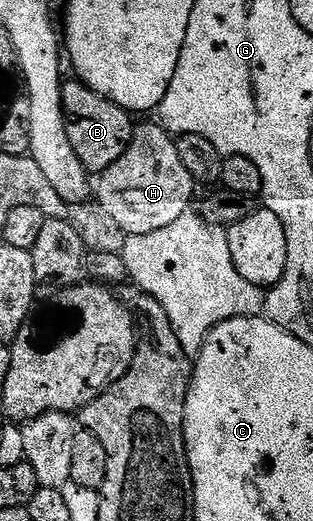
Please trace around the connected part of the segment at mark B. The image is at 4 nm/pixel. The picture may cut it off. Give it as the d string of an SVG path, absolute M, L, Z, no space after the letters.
M79 80L64 82L62 104L64 117L68 119L66 132L70 136L70 144L74 144L74 152L78 152L78 160L87 168L89 175L99 176L114 164L126 152L132 143L134 133L133 115L123 110L118 104L98 96L90 87Z

